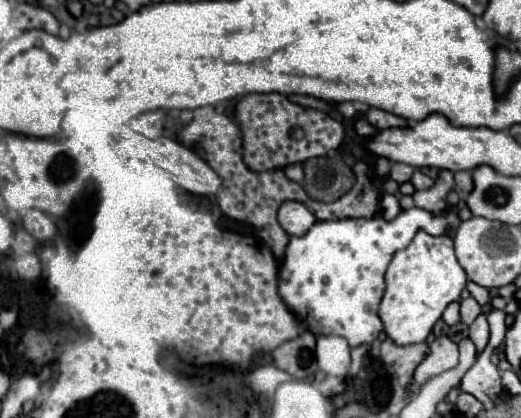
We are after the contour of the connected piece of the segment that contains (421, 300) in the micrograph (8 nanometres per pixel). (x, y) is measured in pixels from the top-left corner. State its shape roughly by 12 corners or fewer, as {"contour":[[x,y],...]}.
{"contour":[[450,236],[394,254],[378,316],[398,346],[424,342],[468,278]]}

